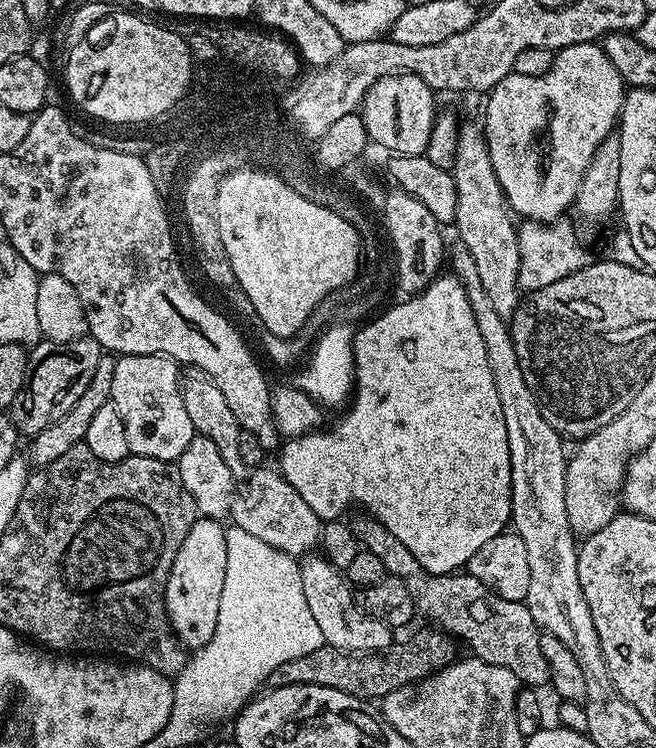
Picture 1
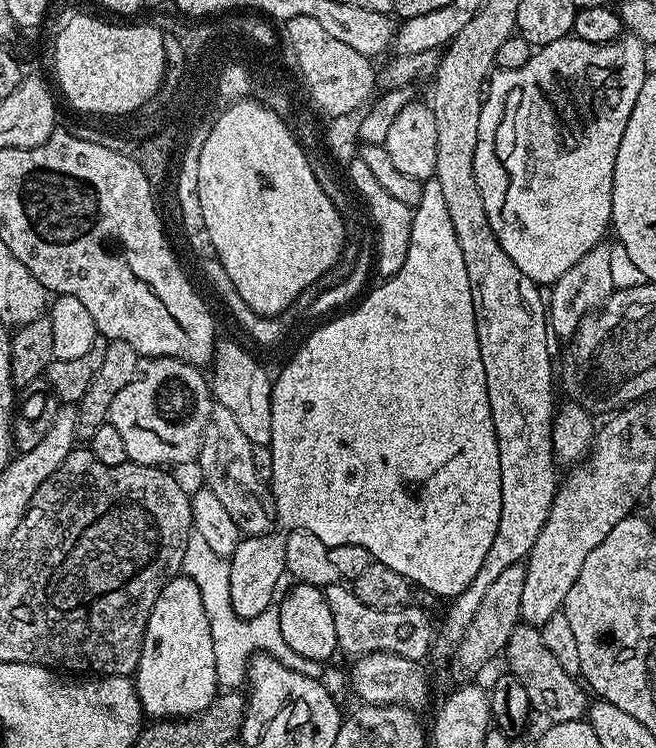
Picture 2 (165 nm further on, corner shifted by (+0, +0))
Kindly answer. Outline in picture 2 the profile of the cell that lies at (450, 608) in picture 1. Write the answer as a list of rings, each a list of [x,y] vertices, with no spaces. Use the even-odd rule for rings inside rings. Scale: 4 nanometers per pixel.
[[[525,622],[517,624],[510,634],[502,656],[503,659],[508,659],[507,671],[510,675],[522,682],[526,698],[530,698],[533,713],[537,717],[545,716],[552,724],[585,719],[590,703],[589,693],[585,685],[577,677],[566,674],[558,658],[554,658],[554,654],[546,650],[546,642],[542,642],[539,627],[532,627]]]

